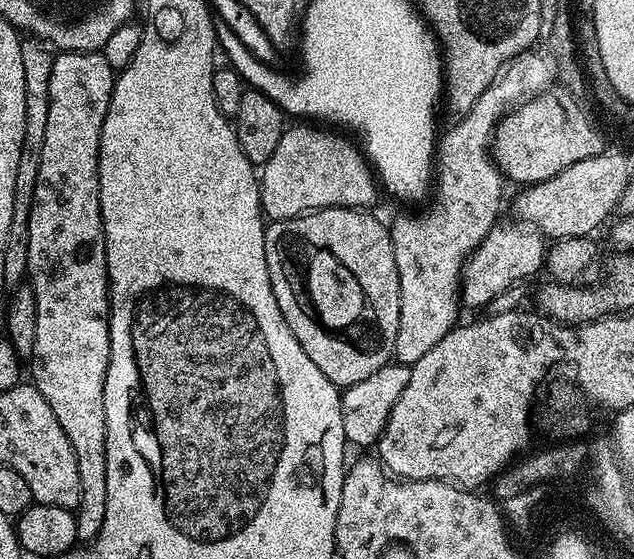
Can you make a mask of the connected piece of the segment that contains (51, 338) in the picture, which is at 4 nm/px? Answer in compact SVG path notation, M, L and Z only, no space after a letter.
M62 52L53 58L51 90L47 110L47 138L39 158L39 176L35 178L33 205L30 210L26 270L32 288L38 318L35 322L35 346L31 365L32 383L55 410L63 434L75 450L79 462L81 501L75 509L77 538L91 542L103 526L107 514L107 422L105 421L105 379L109 365L109 275L105 231L99 206L99 146L103 122L111 106L115 69L101 52Z

